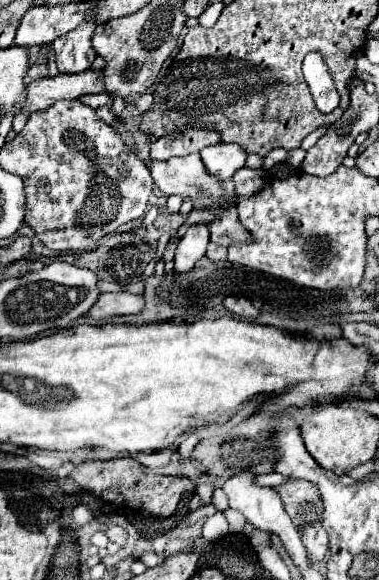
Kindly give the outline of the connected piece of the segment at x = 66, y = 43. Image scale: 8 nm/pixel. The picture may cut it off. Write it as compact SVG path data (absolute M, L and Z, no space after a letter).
M89 17L85 23L81 23L73 31L51 43L55 51L55 63L61 73L81 73L91 67L93 59L97 57L95 49L91 47L91 37L95 27L97 19Z

